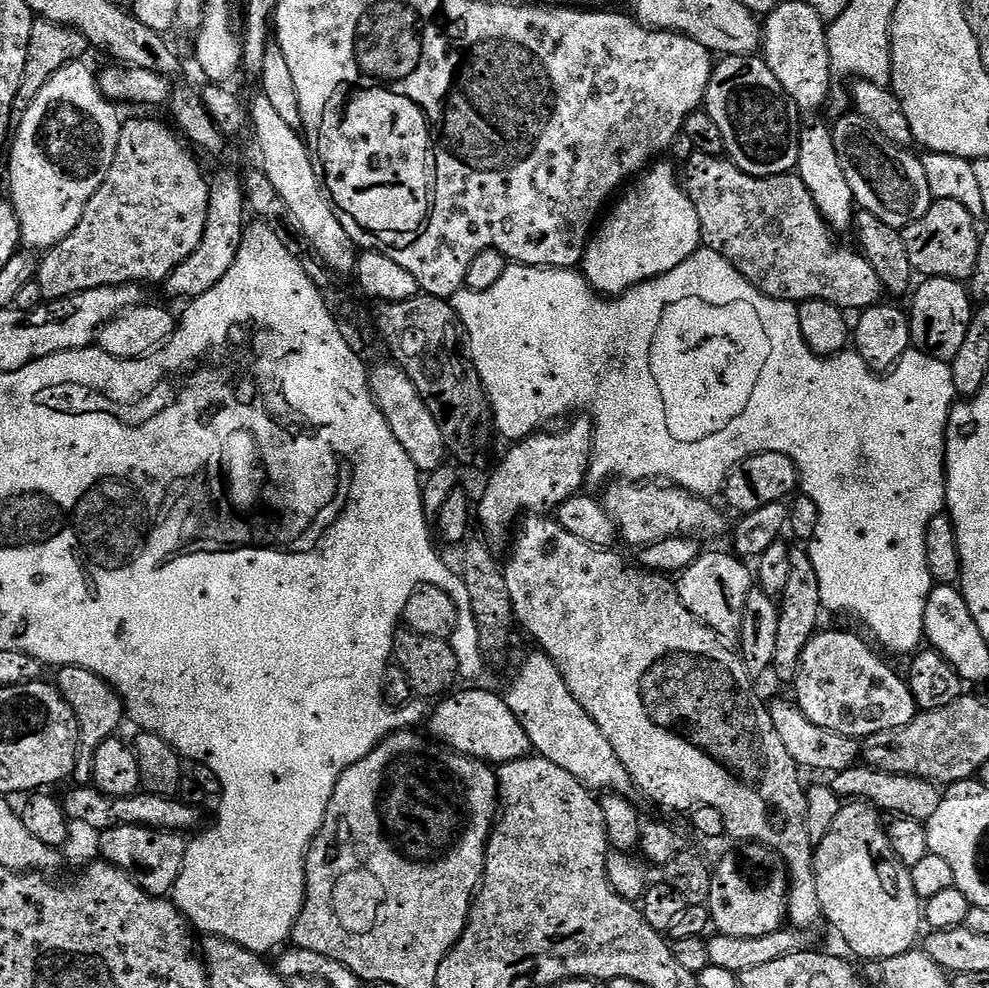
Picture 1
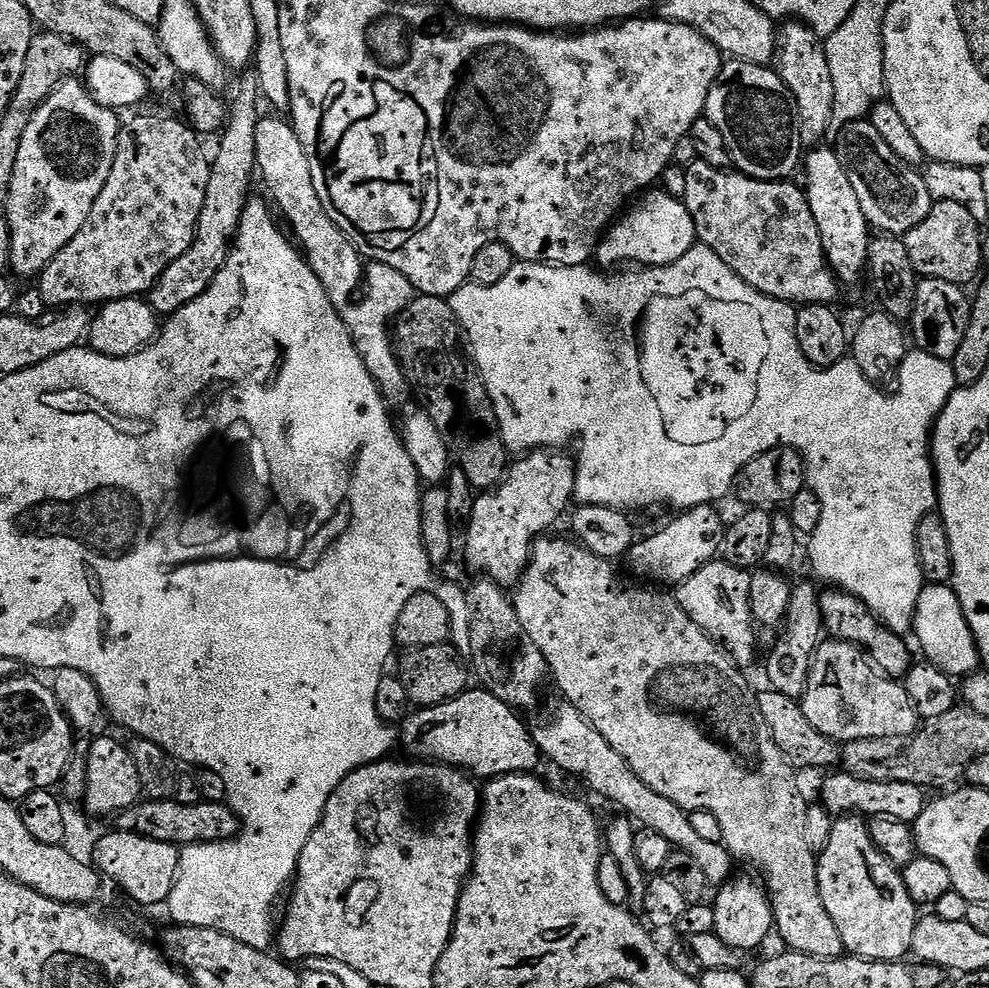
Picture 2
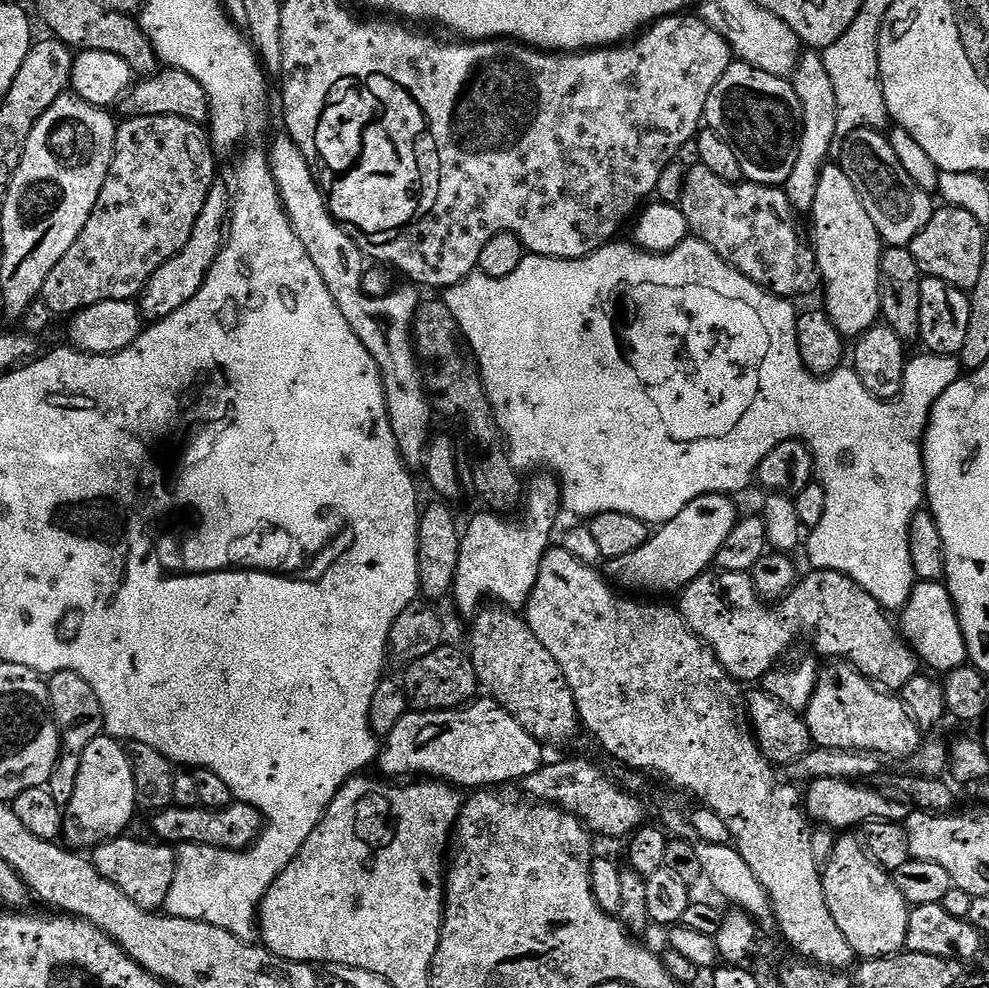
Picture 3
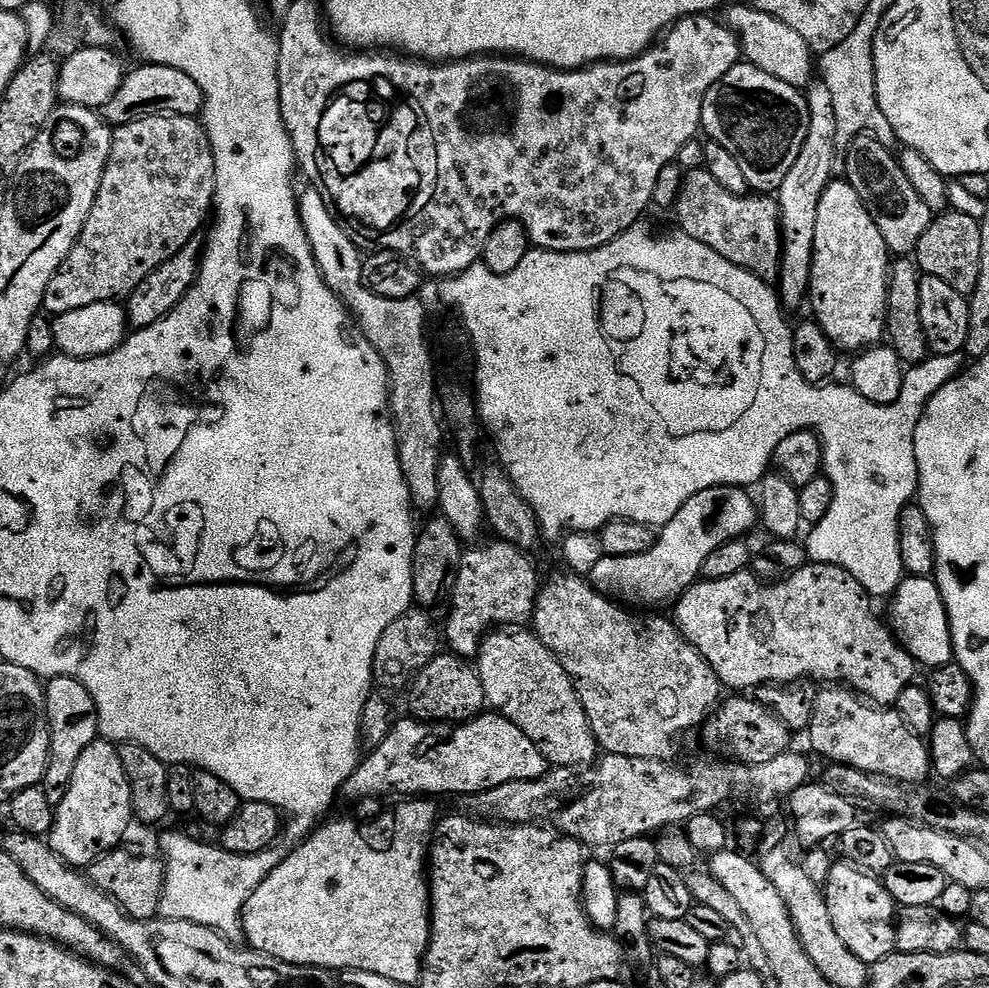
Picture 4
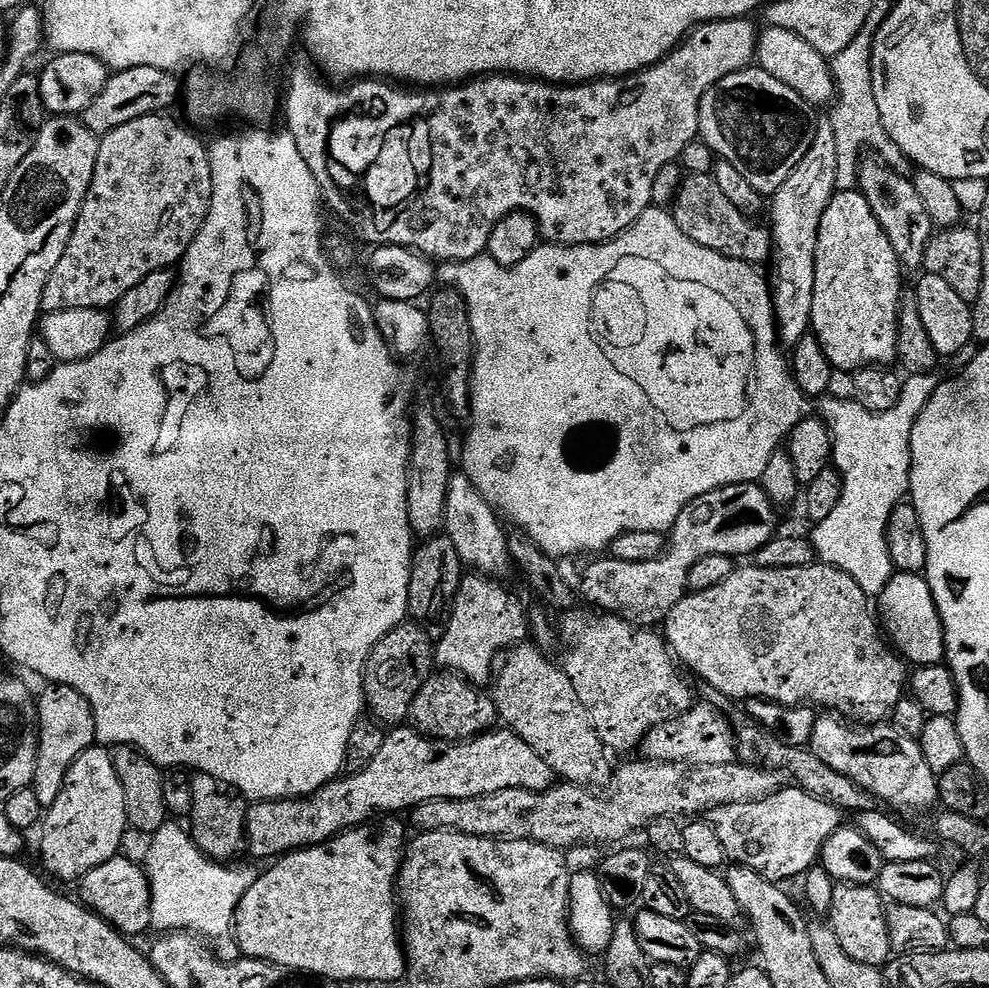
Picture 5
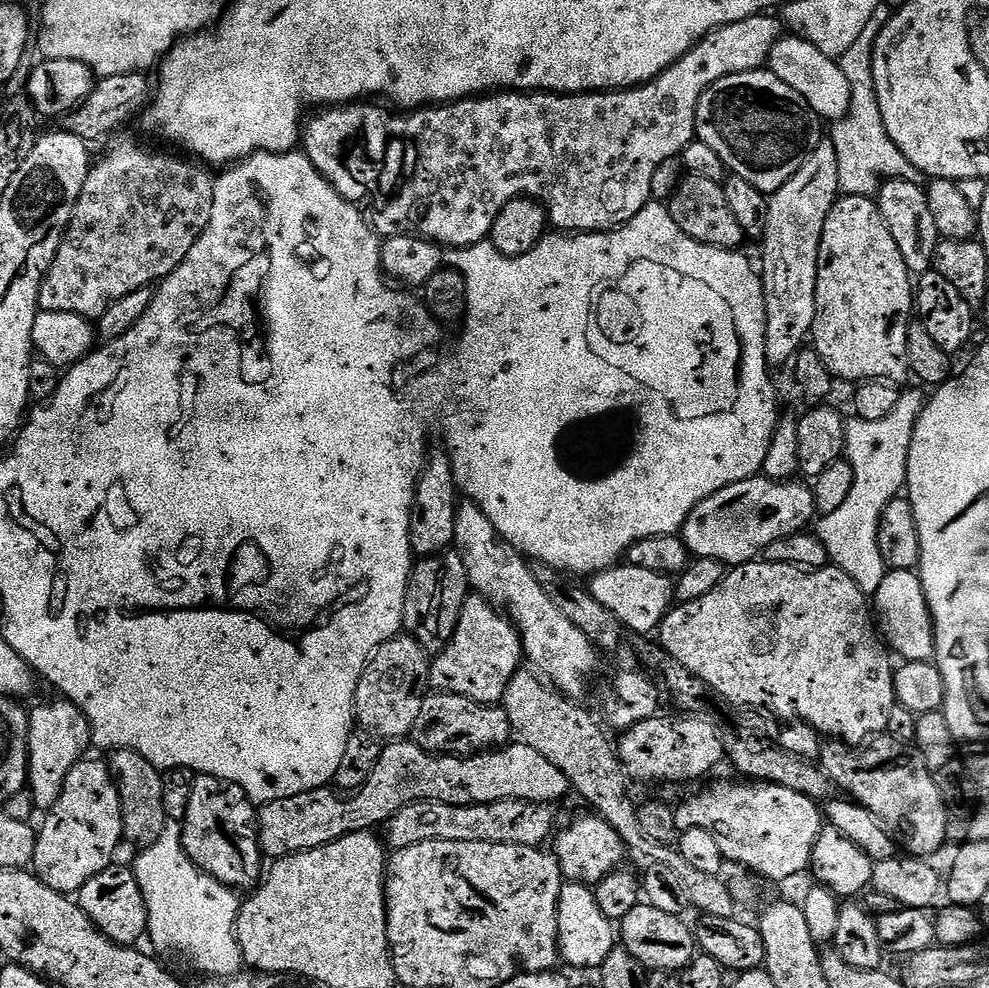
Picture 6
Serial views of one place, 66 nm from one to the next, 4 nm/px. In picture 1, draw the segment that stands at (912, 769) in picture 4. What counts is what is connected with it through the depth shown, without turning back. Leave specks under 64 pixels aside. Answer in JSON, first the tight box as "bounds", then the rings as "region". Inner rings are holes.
{"bounds":[794,631,917,738],"region":[[[817,631],[809,641],[801,655],[799,675],[794,681],[796,688],[795,703],[799,704],[802,714],[814,722],[814,726],[822,726],[826,730],[834,730],[838,734],[871,738],[886,730],[898,730],[898,726],[906,726],[917,714],[916,703],[908,689],[908,681],[900,676],[875,652],[871,643],[867,644],[860,636],[852,632]]]}

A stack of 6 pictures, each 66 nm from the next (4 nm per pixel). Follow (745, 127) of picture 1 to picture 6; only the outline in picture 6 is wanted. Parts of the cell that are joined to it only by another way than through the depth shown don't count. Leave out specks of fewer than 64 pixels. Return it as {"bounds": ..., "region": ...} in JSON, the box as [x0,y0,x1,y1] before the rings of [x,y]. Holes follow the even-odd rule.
{"bounds":[696,70,822,194],"region":[[[770,70],[743,72],[722,78],[714,82],[714,86],[706,90],[706,94],[702,94],[696,107],[698,139],[706,142],[706,146],[710,146],[714,154],[718,154],[718,158],[731,175],[746,178],[750,186],[754,186],[765,194],[771,194],[782,186],[786,186],[786,182],[790,182],[790,178],[798,174],[804,159],[821,142],[820,127],[822,127],[820,117],[804,101],[802,94],[790,90],[790,86],[786,86],[786,82],[782,82],[782,78],[778,78]]]}

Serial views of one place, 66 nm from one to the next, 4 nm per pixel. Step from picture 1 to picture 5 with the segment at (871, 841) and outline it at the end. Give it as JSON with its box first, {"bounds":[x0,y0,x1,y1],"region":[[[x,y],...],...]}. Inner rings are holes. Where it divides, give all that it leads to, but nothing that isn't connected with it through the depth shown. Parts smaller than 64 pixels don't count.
{"bounds":[830,883,893,969],"region":[[[837,883],[833,890],[833,904],[830,923],[842,950],[854,962],[883,969],[893,955],[888,929],[888,910],[886,901],[875,887],[867,884]]]}

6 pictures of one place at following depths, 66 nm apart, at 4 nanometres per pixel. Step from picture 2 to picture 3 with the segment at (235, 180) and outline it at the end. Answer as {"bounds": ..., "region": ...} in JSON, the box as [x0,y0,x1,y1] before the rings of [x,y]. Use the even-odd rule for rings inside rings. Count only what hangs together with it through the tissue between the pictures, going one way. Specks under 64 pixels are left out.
{"bounds":[138,182,232,322],"region":[[[223,182],[213,184],[210,194],[206,194],[206,206],[202,206],[202,214],[198,214],[198,222],[194,222],[190,242],[186,242],[186,246],[182,246],[182,250],[178,250],[174,258],[167,260],[153,274],[138,297],[140,315],[145,321],[155,322],[170,318],[170,314],[182,310],[182,306],[186,306],[186,302],[190,302],[190,298],[194,298],[194,294],[202,290],[202,282],[206,282],[224,246],[231,210],[232,188],[224,185]]]}

